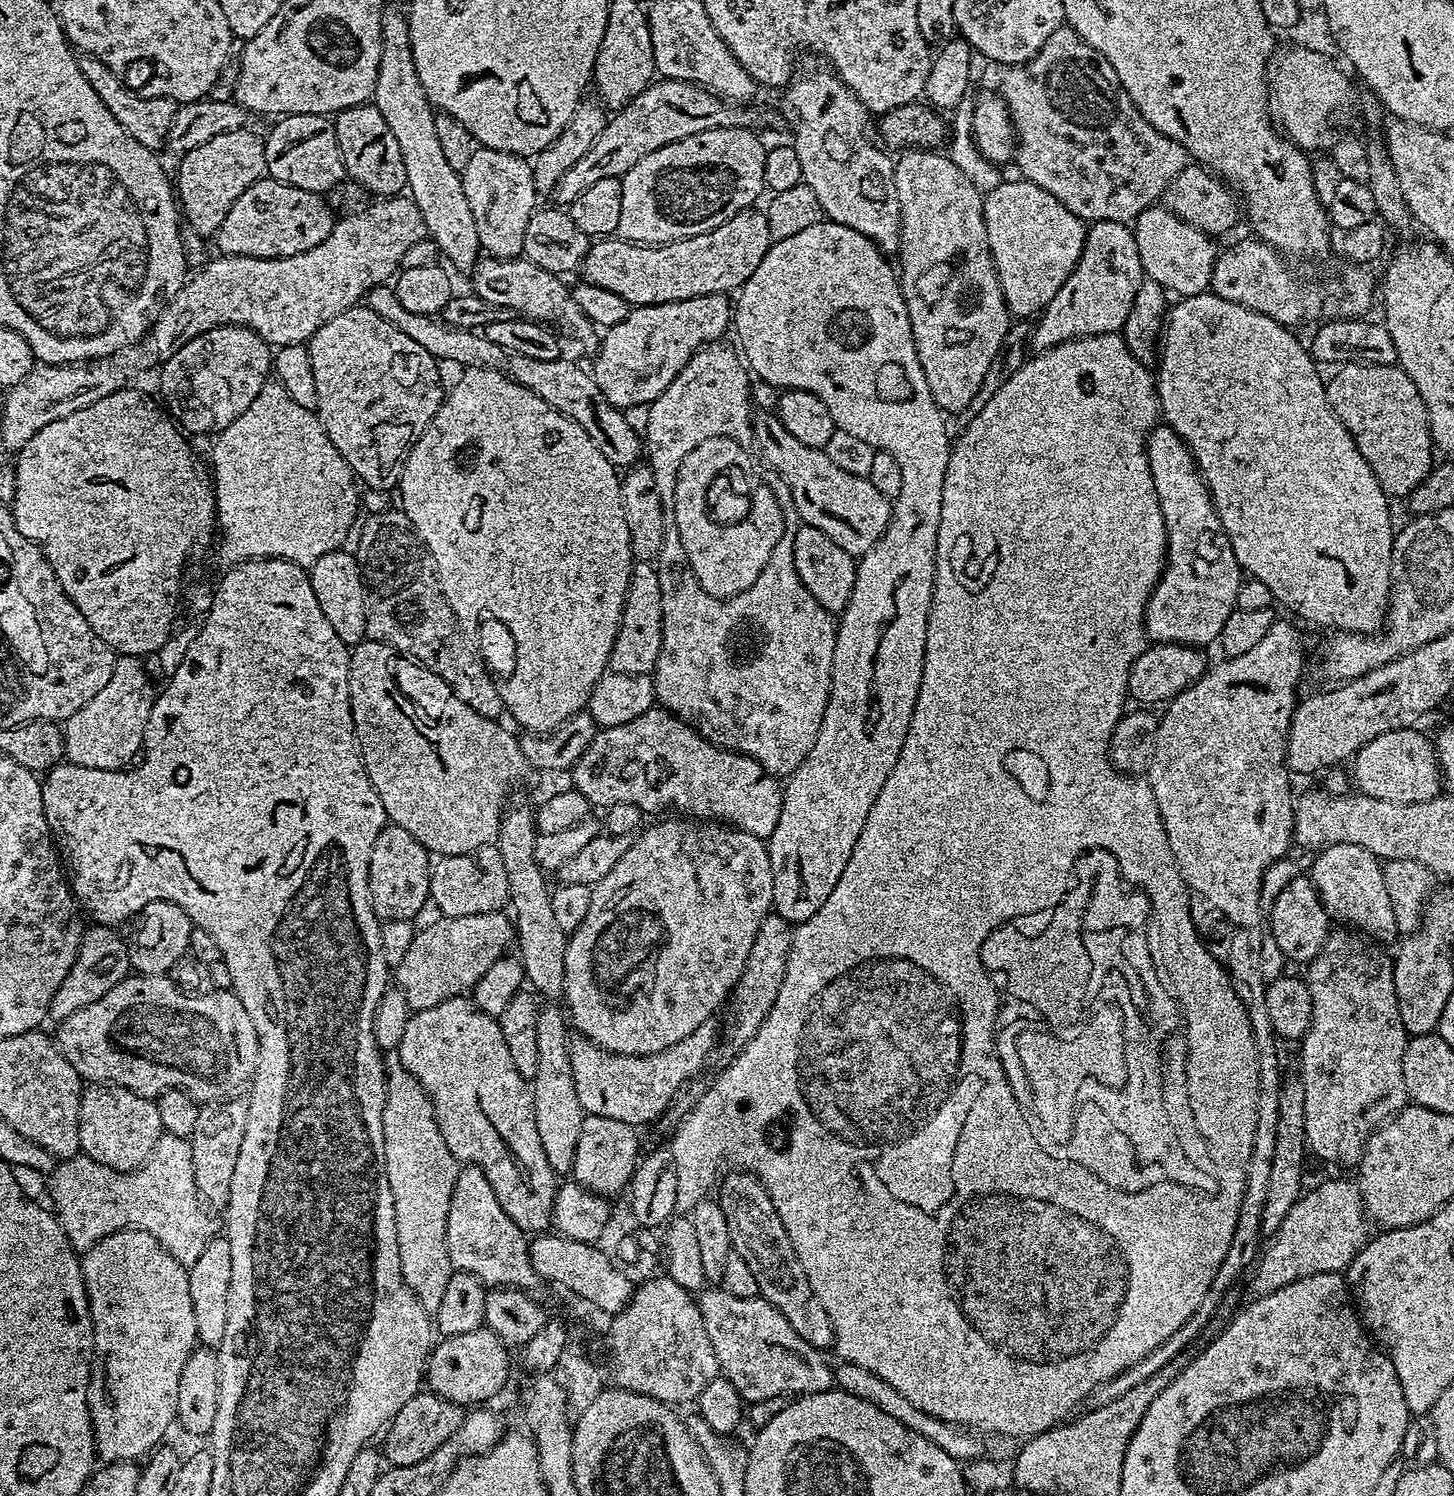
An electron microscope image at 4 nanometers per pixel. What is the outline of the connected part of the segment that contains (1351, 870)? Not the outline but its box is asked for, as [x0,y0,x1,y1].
[1310,844,1398,945]

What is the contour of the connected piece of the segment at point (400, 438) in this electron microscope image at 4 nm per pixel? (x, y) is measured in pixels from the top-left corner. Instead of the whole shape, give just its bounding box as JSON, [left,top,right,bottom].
[306,306,446,492]

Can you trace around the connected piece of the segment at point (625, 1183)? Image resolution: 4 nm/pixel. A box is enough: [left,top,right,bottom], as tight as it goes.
[571,1115,641,1198]

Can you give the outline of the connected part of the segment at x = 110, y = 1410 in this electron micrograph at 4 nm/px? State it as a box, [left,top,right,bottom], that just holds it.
[80,1228,198,1462]

